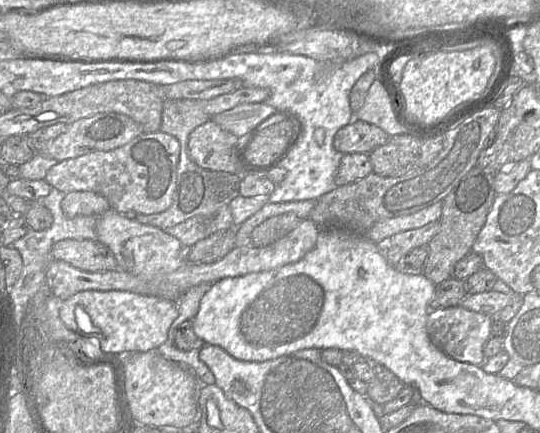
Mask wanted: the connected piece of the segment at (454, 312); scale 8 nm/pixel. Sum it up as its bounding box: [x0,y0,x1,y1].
[426,305,491,366]

